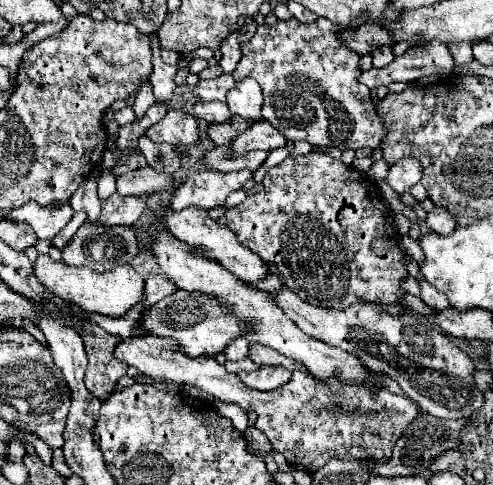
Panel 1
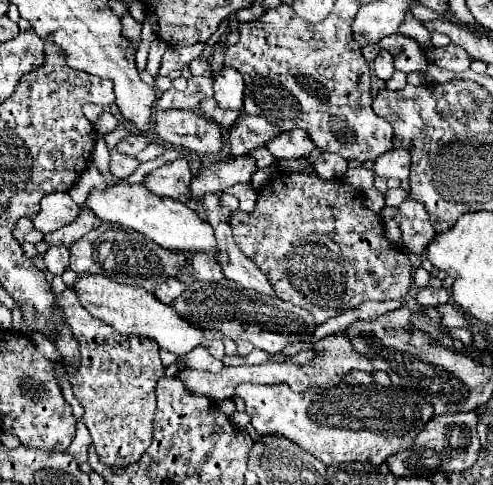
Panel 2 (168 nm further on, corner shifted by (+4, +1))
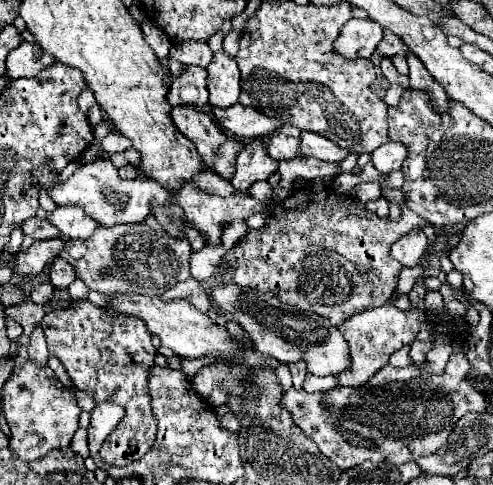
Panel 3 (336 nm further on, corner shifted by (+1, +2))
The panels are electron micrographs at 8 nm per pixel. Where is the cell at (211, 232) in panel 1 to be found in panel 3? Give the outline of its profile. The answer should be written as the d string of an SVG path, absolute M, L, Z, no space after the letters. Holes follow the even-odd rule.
M99 160L95 164L79 166L77 174L73 174L65 184L57 182L57 172L37 168L33 170L33 182L37 182L39 188L45 188L49 196L55 200L55 204L61 204L61 206L77 204L101 226L141 224L145 222L147 216L151 216L153 200L157 204L167 204L167 188L159 188L155 180L143 180L141 176L135 180L121 180L111 160Z

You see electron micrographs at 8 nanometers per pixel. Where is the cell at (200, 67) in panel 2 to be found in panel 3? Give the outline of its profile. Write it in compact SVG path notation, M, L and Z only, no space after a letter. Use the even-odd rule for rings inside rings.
M185 42L185 44L173 46L169 58L179 60L179 62L183 62L187 66L207 68L207 64L213 58L213 52L211 52L211 48L205 42Z

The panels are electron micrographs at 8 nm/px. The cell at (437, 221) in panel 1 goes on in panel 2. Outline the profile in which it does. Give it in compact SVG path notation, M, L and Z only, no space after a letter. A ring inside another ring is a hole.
M408 197L396 213L396 221L402 231L402 249L408 255L424 253L428 243L434 239L434 229L428 221L428 213L424 213L422 207L424 205Z

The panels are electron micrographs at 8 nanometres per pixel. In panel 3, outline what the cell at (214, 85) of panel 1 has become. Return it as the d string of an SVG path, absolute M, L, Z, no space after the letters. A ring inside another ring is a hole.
M187 66L185 72L171 84L167 102L171 106L207 106L207 70L197 66Z

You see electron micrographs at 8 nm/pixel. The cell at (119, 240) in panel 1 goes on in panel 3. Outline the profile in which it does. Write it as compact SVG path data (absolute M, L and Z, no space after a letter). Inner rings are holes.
M119 224L111 228L99 226L91 240L69 240L59 256L75 268L77 278L91 290L107 296L123 292L161 296L167 288L191 276L191 254L189 240L167 236L167 232L157 232L147 224Z

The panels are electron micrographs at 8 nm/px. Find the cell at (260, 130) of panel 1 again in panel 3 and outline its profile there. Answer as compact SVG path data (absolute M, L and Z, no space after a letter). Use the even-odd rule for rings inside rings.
M302 131L301 152L305 158L319 158L325 162L341 162L347 156L347 149L342 149L327 140L325 136L317 136L317 133Z

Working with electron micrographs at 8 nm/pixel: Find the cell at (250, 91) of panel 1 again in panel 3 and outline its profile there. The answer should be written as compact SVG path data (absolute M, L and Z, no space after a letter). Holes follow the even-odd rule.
M223 50L217 52L207 66L207 90L209 90L209 104L229 108L237 102L241 92L241 76L235 58L227 56Z

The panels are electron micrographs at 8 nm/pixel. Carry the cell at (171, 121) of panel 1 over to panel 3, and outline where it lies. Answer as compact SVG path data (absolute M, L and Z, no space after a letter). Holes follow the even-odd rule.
M177 106L171 110L171 118L179 132L193 140L205 166L229 180L235 172L235 156L243 148L243 142L229 138L203 110Z

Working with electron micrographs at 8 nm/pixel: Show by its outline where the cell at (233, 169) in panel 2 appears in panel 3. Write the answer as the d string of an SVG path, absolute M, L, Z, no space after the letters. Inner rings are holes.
M251 140L243 146L235 160L235 174L231 176L231 184L237 192L245 192L253 182L267 180L269 174L277 170L277 160L267 156L261 140Z

